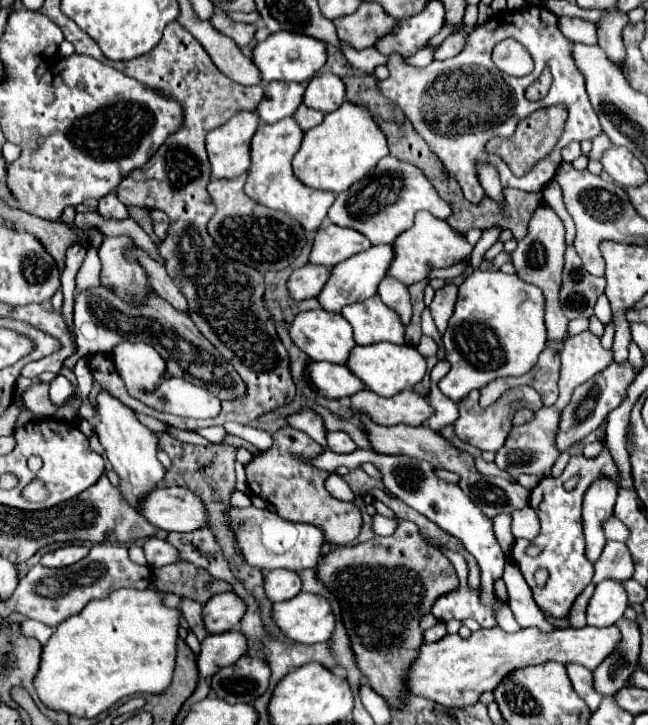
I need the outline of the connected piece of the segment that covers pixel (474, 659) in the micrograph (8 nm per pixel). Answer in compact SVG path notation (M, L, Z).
M615 624L605 628L585 626L579 630L557 628L549 634L539 632L537 628L525 628L515 634L507 634L501 628L479 628L469 638L447 634L437 642L421 644L419 656L405 676L405 688L409 694L429 698L447 708L463 708L475 704L483 692L493 690L511 670L521 666L555 660L561 664L581 664L593 670L613 652L613 648L617 648L617 640L621 640L621 630Z

